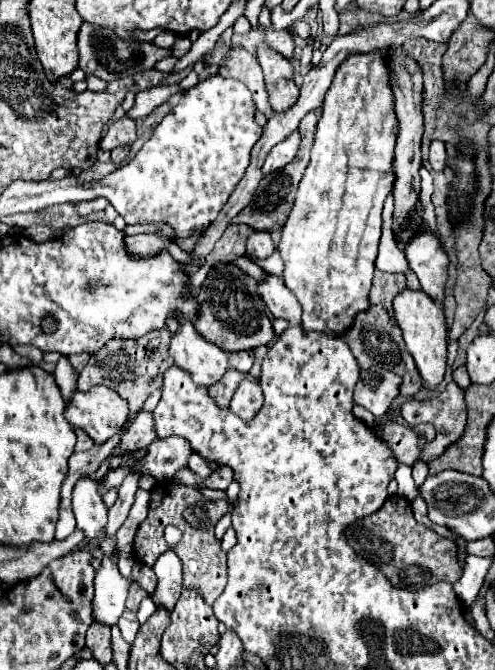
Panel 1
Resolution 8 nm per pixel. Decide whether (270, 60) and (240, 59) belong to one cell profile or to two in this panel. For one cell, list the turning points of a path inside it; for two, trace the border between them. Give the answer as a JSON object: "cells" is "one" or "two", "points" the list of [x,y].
{"cells":"two","points":[[256,56],[258,63],[261,65],[263,74],[265,75],[266,87],[270,94],[270,103],[273,107],[274,113]]}

